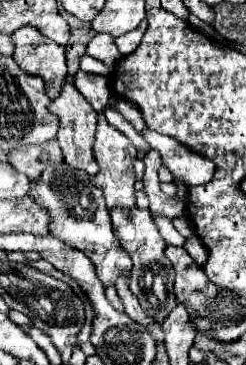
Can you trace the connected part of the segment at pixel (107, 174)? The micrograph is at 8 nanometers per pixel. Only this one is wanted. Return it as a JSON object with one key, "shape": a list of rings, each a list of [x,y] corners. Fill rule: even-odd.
{"shape":[[[104,114],[98,116],[98,130],[96,130],[96,142],[94,142],[94,158],[100,166],[100,172],[96,176],[90,176],[90,182],[102,190],[106,198],[108,210],[112,208],[134,208],[136,196],[134,196],[134,160],[136,160],[136,148],[130,144],[130,140],[120,134],[116,128],[112,128]]]}

